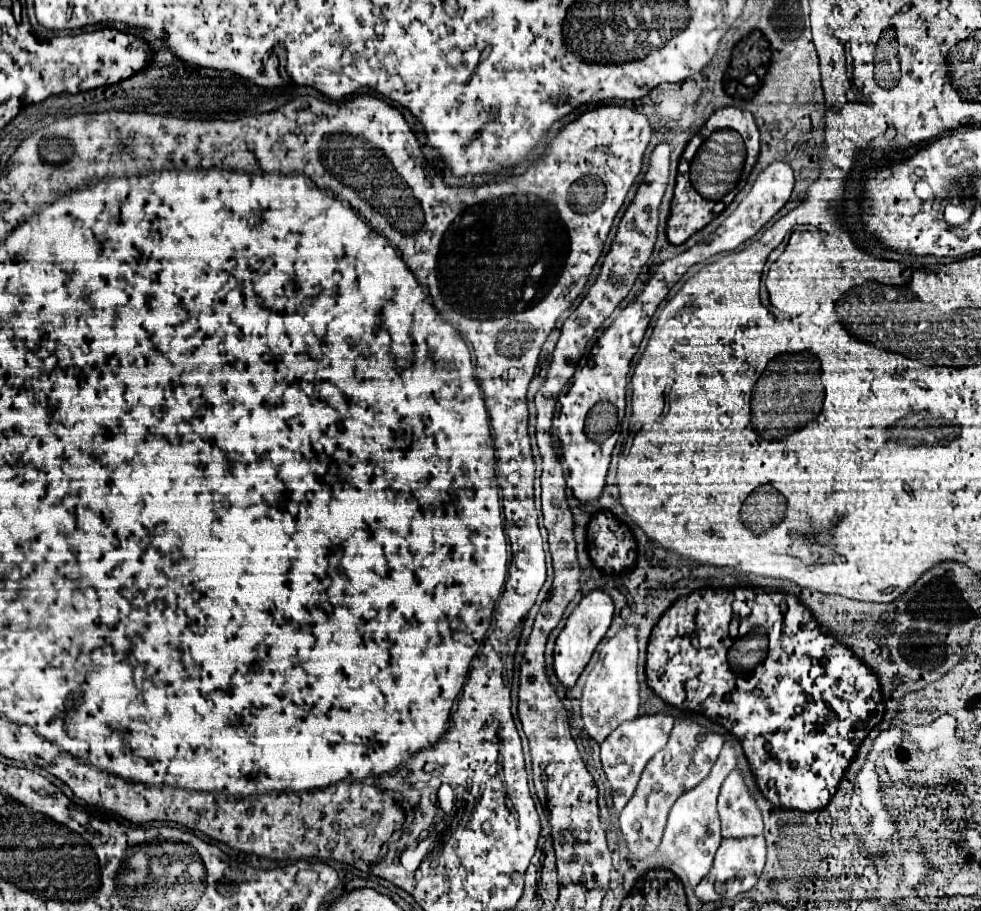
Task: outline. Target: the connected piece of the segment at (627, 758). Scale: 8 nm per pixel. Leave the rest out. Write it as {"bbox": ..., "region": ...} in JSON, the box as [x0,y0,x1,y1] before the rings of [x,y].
{"bbox":[600,712,674,814],"region":[[[656,712],[656,714],[642,714],[636,720],[630,720],[626,724],[620,724],[602,744],[600,744],[600,758],[602,758],[602,768],[606,772],[608,782],[612,784],[614,790],[614,810],[620,814],[622,808],[628,804],[632,798],[640,774],[646,768],[648,760],[666,746],[670,730],[672,730],[674,718],[670,712]]]}

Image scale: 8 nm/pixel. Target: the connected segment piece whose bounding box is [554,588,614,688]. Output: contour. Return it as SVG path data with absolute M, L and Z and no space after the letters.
M598 588L598 590L588 592L580 600L580 604L574 608L574 612L568 616L566 626L560 632L556 646L554 646L554 670L566 688L572 688L576 684L578 676L590 662L598 642L604 638L604 634L612 622L612 612L614 612L614 602L612 602L610 594L606 594L604 590Z

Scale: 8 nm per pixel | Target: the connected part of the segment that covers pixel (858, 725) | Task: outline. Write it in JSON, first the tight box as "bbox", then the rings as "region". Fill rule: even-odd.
{"bbox":[646,588,886,812],"region":[[[702,588],[702,592],[680,596],[650,634],[646,676],[648,686],[662,700],[720,722],[742,742],[756,782],[772,804],[804,812],[820,810],[830,802],[858,744],[884,718],[886,710],[878,676],[846,644],[822,628],[798,596],[762,588]],[[754,628],[766,630],[766,658],[746,676],[736,674],[728,664],[728,650]]]}

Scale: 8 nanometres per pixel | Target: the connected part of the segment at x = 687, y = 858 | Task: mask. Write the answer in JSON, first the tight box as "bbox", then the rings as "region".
{"bbox":[648,742,736,890],"region":[[[730,742],[724,744],[716,764],[712,766],[712,772],[708,774],[708,778],[704,778],[700,784],[696,784],[694,788],[686,790],[672,806],[670,814],[668,814],[668,824],[664,830],[664,838],[660,844],[658,854],[650,856],[652,862],[648,866],[648,870],[652,868],[676,868],[682,874],[676,874],[684,888],[686,884],[692,886],[692,890],[700,884],[700,880],[710,872],[712,868],[712,860],[714,854],[718,850],[718,844],[722,840],[720,836],[720,818],[716,812],[716,798],[718,798],[718,790],[722,786],[722,780],[736,768],[736,750]]]}

